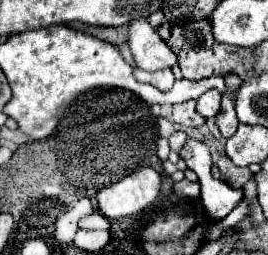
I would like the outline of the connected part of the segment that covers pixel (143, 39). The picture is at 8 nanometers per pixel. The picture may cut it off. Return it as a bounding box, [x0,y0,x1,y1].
[128,18,178,70]

